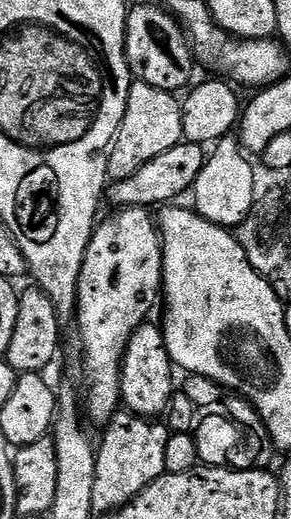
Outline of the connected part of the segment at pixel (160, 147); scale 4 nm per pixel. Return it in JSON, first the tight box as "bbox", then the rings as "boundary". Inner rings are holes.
{"bbox":[106,80,183,182],"boundary":[[[135,80],[128,91],[124,119],[108,150],[106,176],[111,182],[128,179],[128,175],[136,175],[144,163],[152,163],[156,155],[172,151],[172,147],[183,144],[183,141],[181,100],[171,90]]]}

